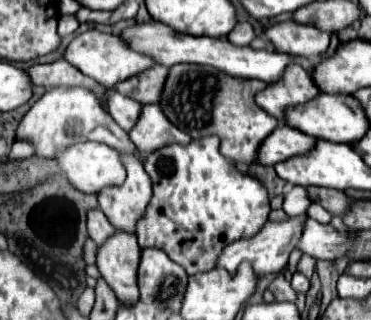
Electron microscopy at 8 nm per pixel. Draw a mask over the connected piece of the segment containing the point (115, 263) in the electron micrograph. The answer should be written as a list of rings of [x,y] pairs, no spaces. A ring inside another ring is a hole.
[[[116,229],[102,245],[98,245],[96,265],[106,283],[114,289],[118,301],[136,301],[136,269],[140,261],[140,247],[134,233]]]

